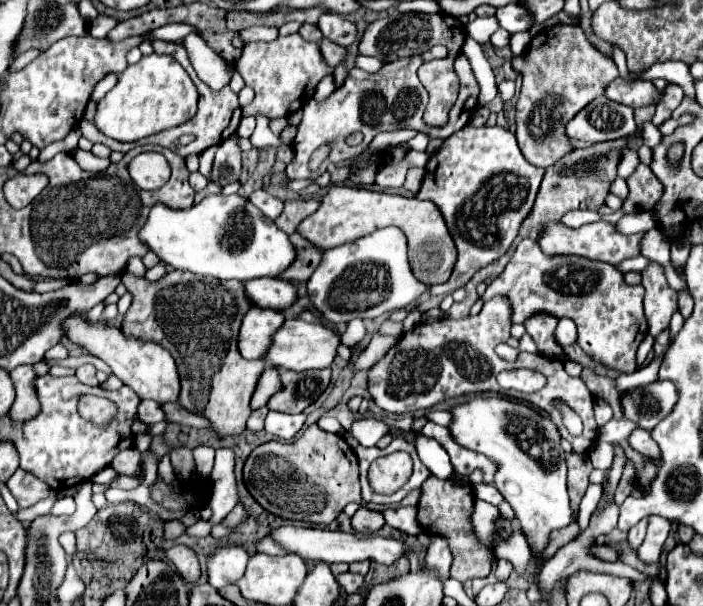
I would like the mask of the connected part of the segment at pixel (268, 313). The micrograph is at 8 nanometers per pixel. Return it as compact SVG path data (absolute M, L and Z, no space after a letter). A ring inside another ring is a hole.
M251 307L245 313L241 321L241 329L239 329L237 347L239 347L241 357L261 359L261 355L265 355L265 347L269 347L269 339L273 331L277 331L277 327L281 327L283 321L285 317L279 311Z

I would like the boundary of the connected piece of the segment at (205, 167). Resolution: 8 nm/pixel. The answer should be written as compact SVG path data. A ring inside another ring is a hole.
M218 145L211 146L199 155L199 172L209 178Z

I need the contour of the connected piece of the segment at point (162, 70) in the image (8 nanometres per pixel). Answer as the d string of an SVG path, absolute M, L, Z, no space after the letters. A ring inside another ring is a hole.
M149 55L117 73L117 85L97 103L93 125L107 137L131 143L177 127L197 113L199 93L187 71L171 55Z

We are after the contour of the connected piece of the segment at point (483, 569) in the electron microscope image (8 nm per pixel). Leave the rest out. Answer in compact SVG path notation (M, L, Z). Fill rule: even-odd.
M431 475L423 483L421 499L417 505L417 521L423 527L423 531L431 535L445 537L451 547L453 563L451 563L451 577L457 581L467 581L475 577L487 577L491 573L491 567L495 565L495 553L493 545L480 543L475 539L473 527L471 527L471 513L473 513L473 489L469 485L459 485L457 481L451 479L437 479Z

